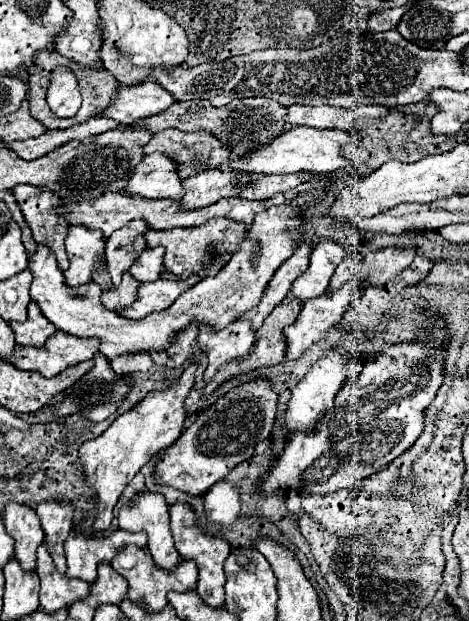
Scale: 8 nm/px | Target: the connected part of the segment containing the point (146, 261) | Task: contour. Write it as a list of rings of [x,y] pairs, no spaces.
[[[162,247],[144,249],[144,251],[140,253],[140,257],[136,259],[136,263],[130,267],[130,273],[132,273],[132,277],[136,277],[140,283],[156,281],[156,279],[160,279],[162,269],[164,269],[162,261],[164,261],[164,249],[162,249]]]

